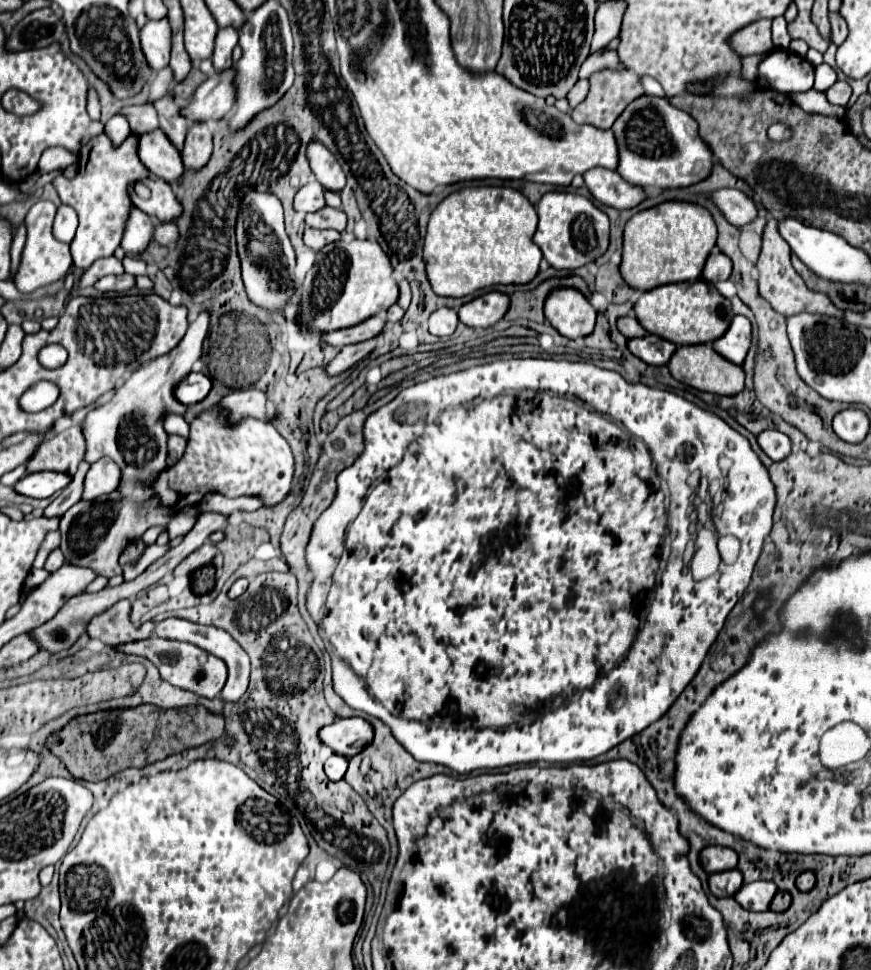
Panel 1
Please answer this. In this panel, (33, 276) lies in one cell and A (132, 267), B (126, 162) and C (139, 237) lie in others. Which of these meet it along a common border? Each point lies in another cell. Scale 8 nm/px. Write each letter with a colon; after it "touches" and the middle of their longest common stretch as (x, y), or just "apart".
A: apart
B: touches (70, 254)
C: apart

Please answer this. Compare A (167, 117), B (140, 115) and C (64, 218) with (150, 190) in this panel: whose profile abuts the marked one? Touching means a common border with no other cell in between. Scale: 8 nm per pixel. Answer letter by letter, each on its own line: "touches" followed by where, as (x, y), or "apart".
A: apart
B: apart
C: apart

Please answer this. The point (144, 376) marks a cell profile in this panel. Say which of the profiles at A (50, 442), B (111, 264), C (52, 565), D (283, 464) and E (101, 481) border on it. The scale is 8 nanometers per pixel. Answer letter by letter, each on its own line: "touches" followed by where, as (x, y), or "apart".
A: touches (85, 440)
B: apart
C: touches (62, 554)
D: touches (158, 495)
E: touches (117, 465)

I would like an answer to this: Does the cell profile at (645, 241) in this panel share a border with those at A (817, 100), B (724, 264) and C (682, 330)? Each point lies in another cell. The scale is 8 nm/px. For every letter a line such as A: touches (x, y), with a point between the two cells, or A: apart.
A: apart
B: touches (705, 262)
C: touches (670, 282)

